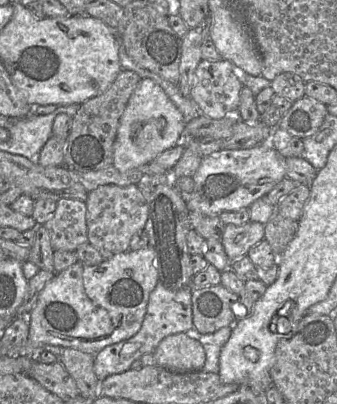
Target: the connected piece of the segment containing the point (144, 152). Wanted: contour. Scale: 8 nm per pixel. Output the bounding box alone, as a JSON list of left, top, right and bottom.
[112,79,185,172]

